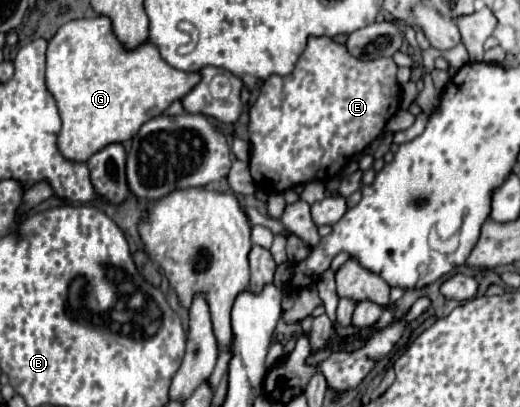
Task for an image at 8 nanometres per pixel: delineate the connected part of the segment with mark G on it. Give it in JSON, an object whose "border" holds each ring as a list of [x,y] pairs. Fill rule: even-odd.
{"border":[[[107,16],[67,22],[57,30],[47,46],[45,86],[57,102],[57,110],[63,122],[57,136],[57,148],[63,158],[71,162],[87,162],[97,150],[103,150],[107,144],[131,140],[147,120],[163,114],[171,102],[181,100],[197,82],[197,72],[183,72],[169,66],[159,56],[157,46],[153,46],[151,42],[127,52],[111,32],[111,20]]]}

